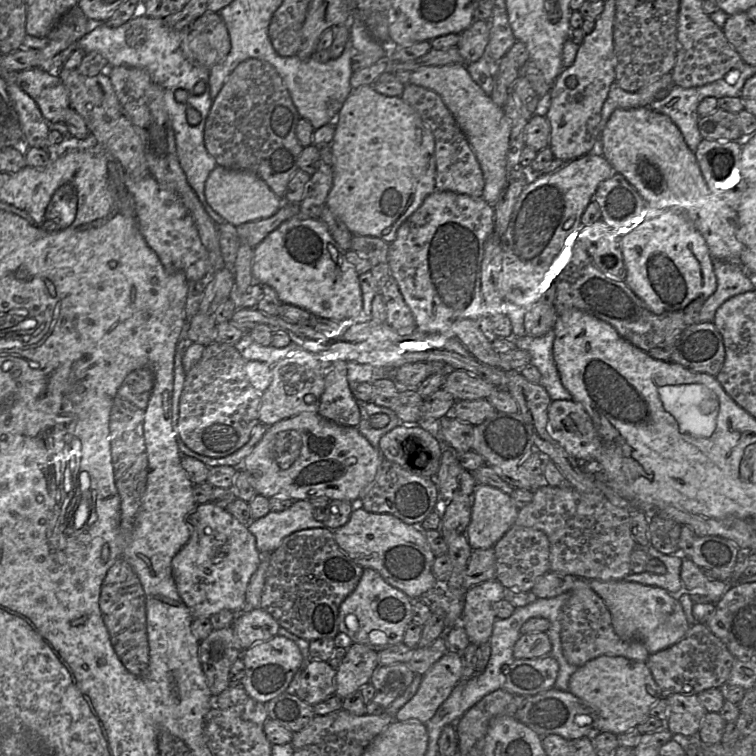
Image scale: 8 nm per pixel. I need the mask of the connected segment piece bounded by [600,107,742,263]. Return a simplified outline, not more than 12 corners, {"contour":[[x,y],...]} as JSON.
{"contour":[[616,109],[600,151],[651,208],[739,263],[736,211],[669,117]]}

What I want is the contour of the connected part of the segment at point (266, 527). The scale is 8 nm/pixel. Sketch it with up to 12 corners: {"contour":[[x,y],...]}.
{"contour":[[308,500],[270,511],[247,528],[259,553],[296,531],[326,528]]}

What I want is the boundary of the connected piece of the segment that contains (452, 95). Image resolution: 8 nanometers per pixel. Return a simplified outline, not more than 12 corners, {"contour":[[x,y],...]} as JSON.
{"contour":[[464,64],[427,66],[435,91],[465,134],[495,206],[507,187],[510,120]]}

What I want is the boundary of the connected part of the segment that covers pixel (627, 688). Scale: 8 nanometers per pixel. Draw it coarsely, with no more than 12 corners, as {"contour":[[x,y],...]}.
{"contour":[[600,656],[570,677],[594,733],[643,723],[662,698],[646,663]]}

